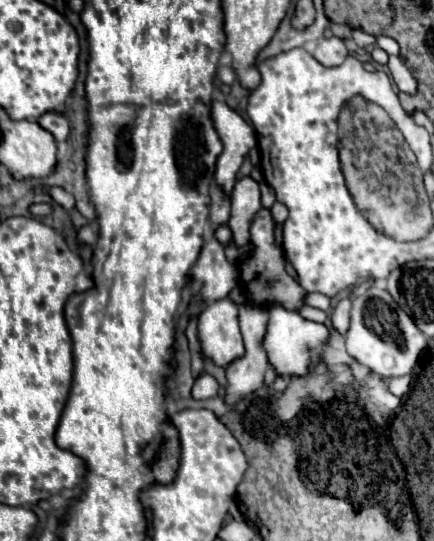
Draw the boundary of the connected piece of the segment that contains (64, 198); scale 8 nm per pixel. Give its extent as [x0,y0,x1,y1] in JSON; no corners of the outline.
[44,188,76,210]

